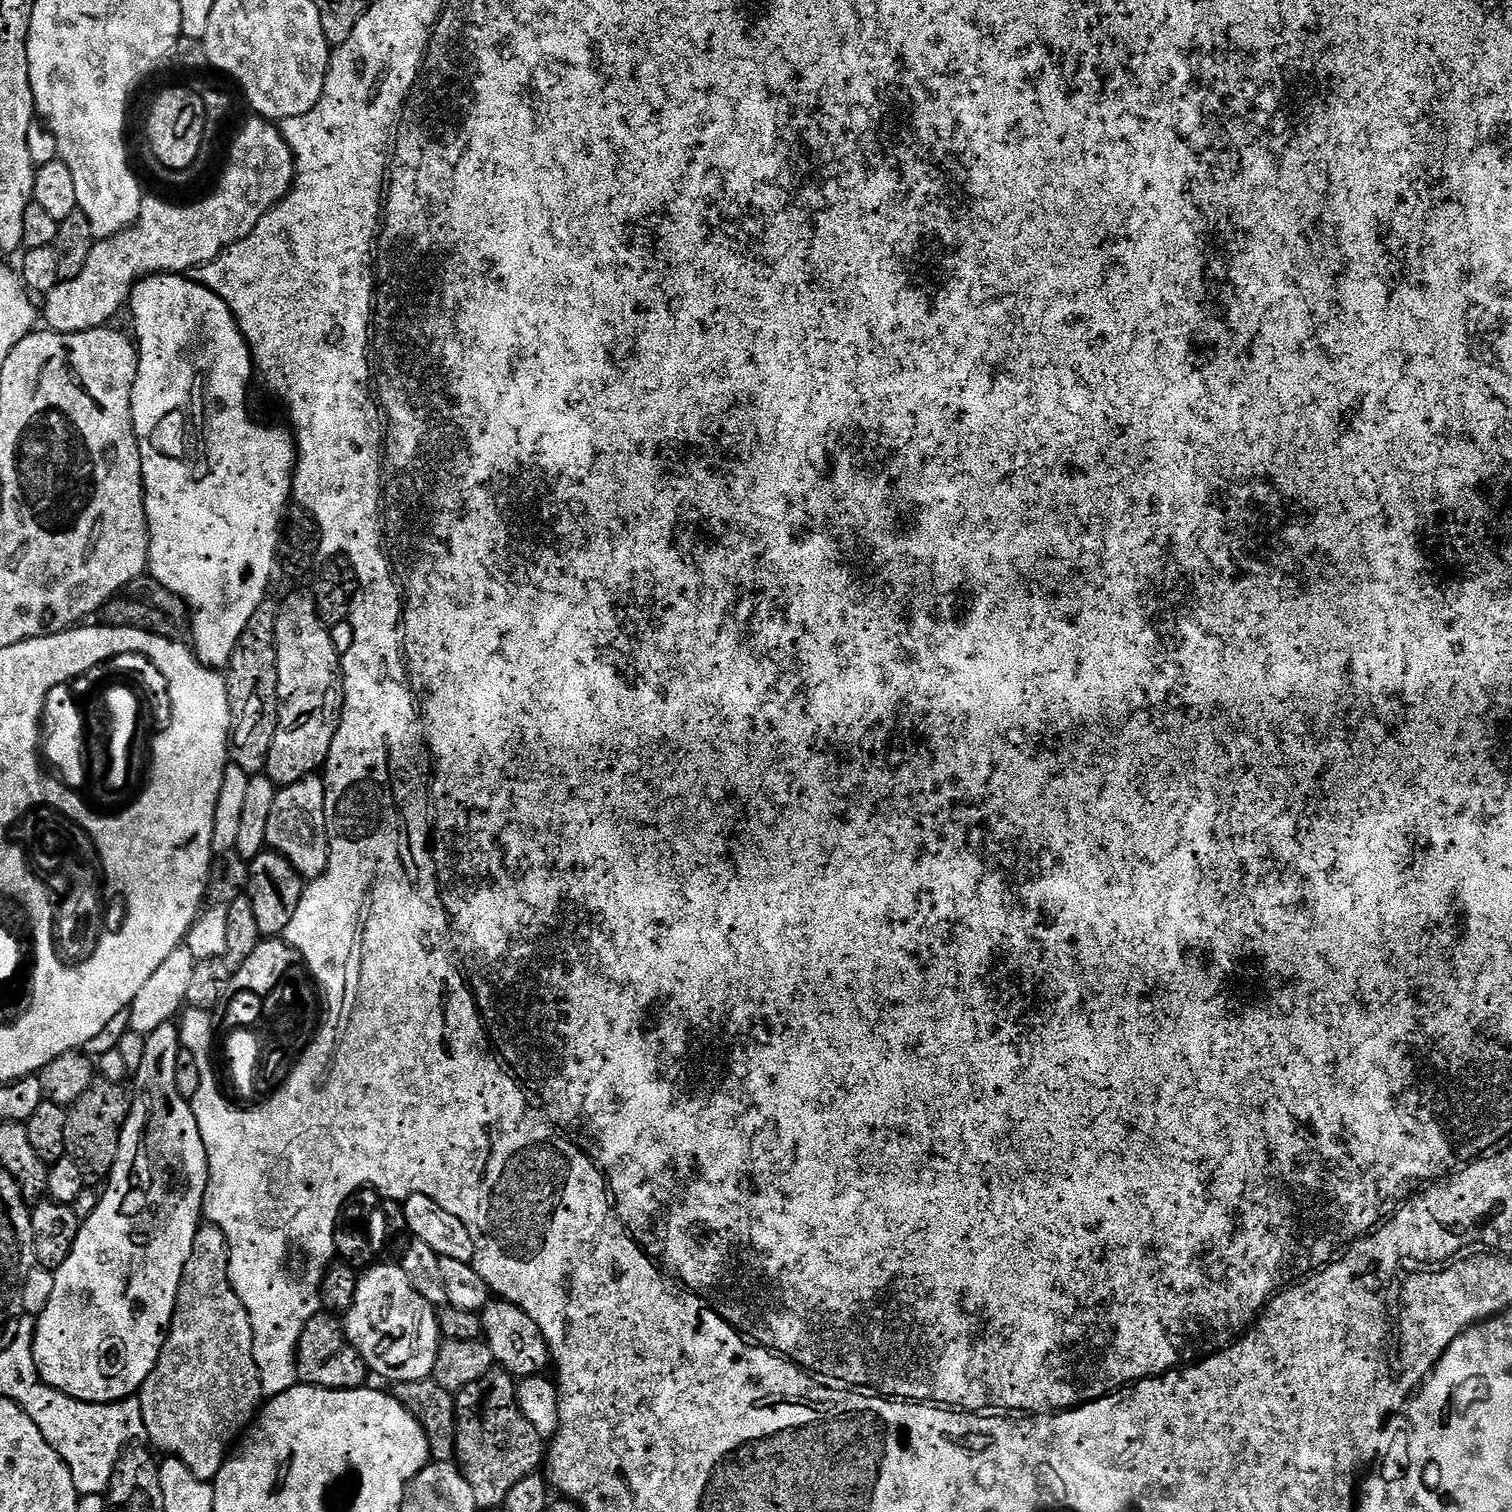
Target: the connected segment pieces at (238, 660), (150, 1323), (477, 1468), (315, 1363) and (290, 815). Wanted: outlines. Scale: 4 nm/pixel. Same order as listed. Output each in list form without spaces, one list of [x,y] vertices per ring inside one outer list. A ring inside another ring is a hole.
[[[268,598],[258,606],[258,610],[254,610],[254,618],[250,618],[242,638],[236,643],[232,660],[226,669],[228,701],[232,711],[230,760],[249,774],[260,774],[265,771],[280,717],[274,638],[277,607],[277,601]]]
[[[175,1023],[163,1024],[158,1026],[158,1030],[147,1033],[144,1041],[146,1042],[146,1054],[142,1058],[142,1066],[138,1066],[134,1069],[134,1080],[136,1076],[136,1092],[134,1088],[134,1095],[132,1096],[132,1112],[128,1116],[120,1136],[120,1157],[114,1162],[113,1170],[110,1176],[107,1177],[106,1183],[108,1183],[108,1189],[103,1189],[100,1201],[98,1202],[98,1210],[94,1210],[94,1214],[90,1214],[90,1218],[83,1221],[80,1225],[80,1233],[78,1238],[74,1242],[74,1246],[70,1250],[70,1254],[66,1258],[66,1262],[62,1262],[60,1267],[55,1269],[56,1277],[54,1278],[54,1294],[50,1294],[50,1302],[46,1302],[46,1310],[42,1310],[38,1313],[38,1319],[36,1321],[36,1334],[33,1338],[33,1356],[34,1362],[37,1366],[37,1372],[40,1375],[44,1383],[51,1387],[58,1389],[60,1392],[65,1392],[66,1395],[72,1396],[75,1400],[81,1400],[87,1404],[119,1404],[122,1400],[135,1397],[139,1393],[140,1387],[146,1382],[146,1378],[150,1378],[150,1374],[154,1370],[154,1366],[158,1362],[158,1358],[162,1354],[162,1346],[166,1342],[168,1337],[168,1331],[172,1325],[172,1310],[176,1306],[176,1299],[178,1298],[178,1290],[180,1289],[180,1283],[182,1282],[182,1270],[186,1270],[186,1262],[190,1258],[192,1253],[192,1247],[194,1246],[194,1234],[200,1228],[202,1223],[202,1213],[204,1210],[204,1195],[208,1189],[208,1155],[206,1154],[206,1146],[202,1142],[202,1134],[200,1133],[200,1122],[194,1118],[192,1113],[192,1106],[190,1101],[186,1098],[182,1098],[182,1094],[178,1094],[178,1054],[182,1051],[182,1032]]]
[[[494,1366],[482,1379],[466,1386],[460,1392],[455,1393],[456,1402],[456,1454],[458,1467],[464,1477],[470,1482],[470,1488],[474,1490],[477,1509],[484,1508],[499,1509],[504,1499],[522,1482],[522,1478],[533,1475],[536,1468],[541,1467],[546,1456],[546,1444],[541,1440],[538,1430],[528,1419],[520,1408],[520,1402],[516,1398],[517,1381],[512,1373],[502,1367]]]
[[[321,1310],[314,1318],[310,1318],[310,1322],[306,1322],[306,1330],[302,1330],[302,1338],[296,1347],[296,1379],[300,1384],[309,1384],[315,1388],[338,1388],[341,1392],[351,1388],[362,1388],[369,1383],[368,1363],[349,1342],[339,1315]]]
[[[313,774],[305,780],[285,784],[274,798],[270,822],[266,822],[266,845],[271,851],[281,852],[298,870],[305,881],[311,882],[324,875],[328,868],[328,827],[326,826],[326,794],[324,782]]]

